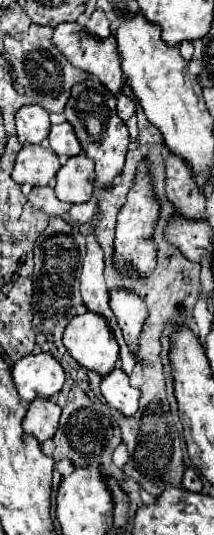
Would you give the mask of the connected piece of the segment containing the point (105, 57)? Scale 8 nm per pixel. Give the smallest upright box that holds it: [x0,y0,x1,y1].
[54,23,126,95]

